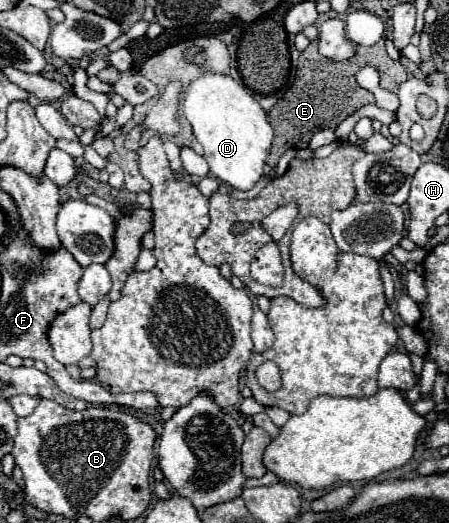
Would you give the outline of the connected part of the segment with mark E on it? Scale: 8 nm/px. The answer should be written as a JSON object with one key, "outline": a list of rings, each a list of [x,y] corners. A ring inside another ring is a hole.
{"outline":[[[313,40],[305,51],[299,55],[297,75],[291,89],[283,95],[281,101],[271,109],[269,121],[273,125],[274,139],[272,149],[267,157],[267,163],[273,167],[277,165],[279,157],[291,148],[304,149],[309,139],[321,129],[335,129],[345,117],[349,117],[355,109],[375,103],[373,93],[359,87],[355,81],[355,74],[364,65],[375,65],[380,71],[380,85],[383,89],[397,93],[399,85],[407,79],[405,67],[399,61],[393,61],[385,48],[385,43],[379,41],[373,46],[356,45],[356,54],[345,63],[333,63],[325,59],[318,51],[318,41]]]}

